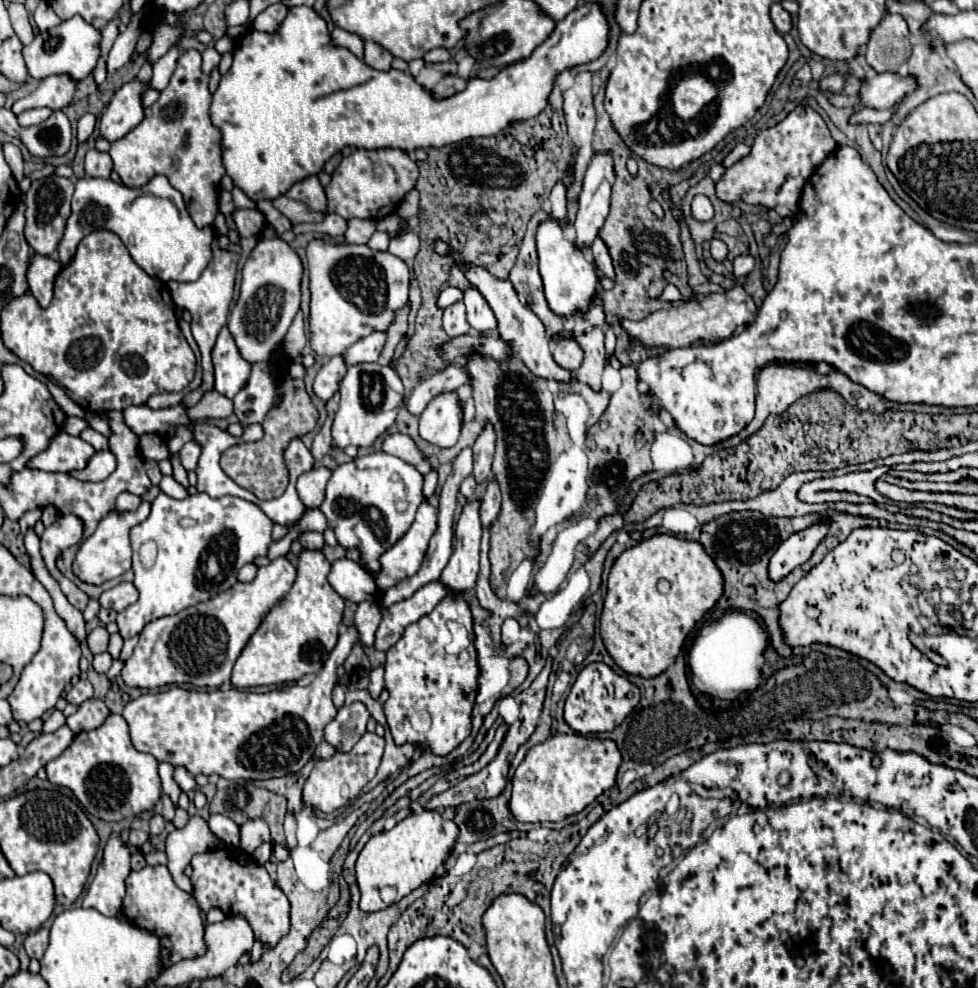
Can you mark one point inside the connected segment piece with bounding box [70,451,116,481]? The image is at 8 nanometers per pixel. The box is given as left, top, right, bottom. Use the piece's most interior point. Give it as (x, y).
(102, 464)

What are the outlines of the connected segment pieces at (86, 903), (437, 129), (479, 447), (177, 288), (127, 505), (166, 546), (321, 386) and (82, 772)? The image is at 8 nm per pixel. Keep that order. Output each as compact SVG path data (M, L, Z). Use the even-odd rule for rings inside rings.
M112 833L104 847L104 859L98 865L96 877L84 895L82 907L94 907L108 917L118 915L124 899L124 879L128 873L130 849L120 839L120 833Z
M584 3L582 7L570 11L562 21L558 21L554 33L540 47L536 47L528 59L500 69L500 73L492 79L472 77L464 91L444 99L436 99L408 71L390 69L386 73L378 73L376 69L370 69L362 59L354 57L354 53L350 53L348 49L330 45L328 25L312 7L300 5L288 9L286 19L274 35L250 29L240 39L234 49L232 67L220 79L214 101L210 105L210 117L212 123L222 131L222 163L234 185L240 187L252 201L256 201L284 195L296 181L320 173L324 163L344 147L402 149L406 153L412 153L420 147L446 147L470 137L498 135L502 133L502 129L506 129L506 125L536 117L546 107L558 73L598 59L608 47L608 33L610 25L602 11L602 5ZM354 85L366 85L366 105L336 103L336 107L324 107L326 117L316 117L318 107L310 107L310 101L336 95L340 91L352 89Z
M486 423L482 433L478 435L474 447L474 479L486 481L490 477L490 469L492 469L492 459L494 459L494 425Z
M216 235L214 243L212 243L212 261L208 263L208 267L204 269L204 273L200 275L198 281L194 283L178 283L178 281L168 281L168 289L172 295L172 301L180 307L190 311L192 315L192 335L200 347L202 353L202 385L194 391L190 391L188 395L184 395L182 403L186 405L186 409L194 407L202 395L214 387L214 371L212 371L212 361L210 361L210 351L212 345L216 341L216 335L220 333L220 329L226 325L228 319L228 309L232 303L232 295L234 295L234 279L236 279L236 265L242 253L242 247L236 243L230 243L226 235Z
M120 493L118 499L116 499L116 509L118 509L118 511L134 511L140 503L142 503L142 499L140 499L138 495Z
M160 493L152 501L152 513L148 515L146 521L136 525L130 531L130 541L132 541L132 571L134 571L134 585L140 593L140 599L126 607L124 611L118 613L116 625L120 629L122 639L130 639L138 635L150 621L176 615L182 609L196 605L214 593L204 589L204 553L216 541L220 535L230 535L232 545L236 549L236 561L234 561L234 571L232 575L226 577L226 589L230 589L236 583L236 571L252 563L254 557L266 555L268 545L272 541L272 521L250 501L242 501L238 497L220 497L212 499L206 493L198 495L188 495L186 499L172 499L164 493ZM146 541L156 543L156 559L150 567L146 567L140 561L140 547Z
M338 355L338 357L330 357L322 369L318 371L316 375L316 381L314 381L314 393L328 401L340 387L340 381L342 377L346 375L346 363L344 363L344 357Z
M110 715L102 727L78 733L72 745L46 765L46 773L50 783L72 789L80 805L102 821L118 821L150 811L162 793L158 761L132 747L122 715Z

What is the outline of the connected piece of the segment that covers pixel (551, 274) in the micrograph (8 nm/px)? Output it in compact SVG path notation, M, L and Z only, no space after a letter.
M548 217L546 221L542 221L536 231L536 247L538 247L538 259L540 259L540 275L544 281L544 293L546 293L546 301L550 309L562 317L568 317L570 313L578 309L588 309L598 283L596 267L594 263L586 261L582 249L578 249L574 241L566 239L564 223L560 223L554 217Z

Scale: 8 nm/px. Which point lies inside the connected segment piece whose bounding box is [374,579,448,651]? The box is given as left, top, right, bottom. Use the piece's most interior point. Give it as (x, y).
(397, 617)

